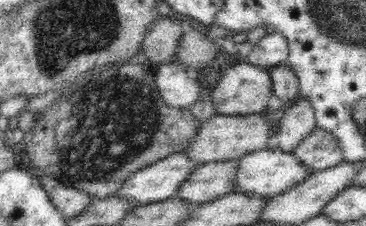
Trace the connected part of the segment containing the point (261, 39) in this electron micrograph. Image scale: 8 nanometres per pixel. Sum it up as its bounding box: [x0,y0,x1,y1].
[247,32,289,70]

